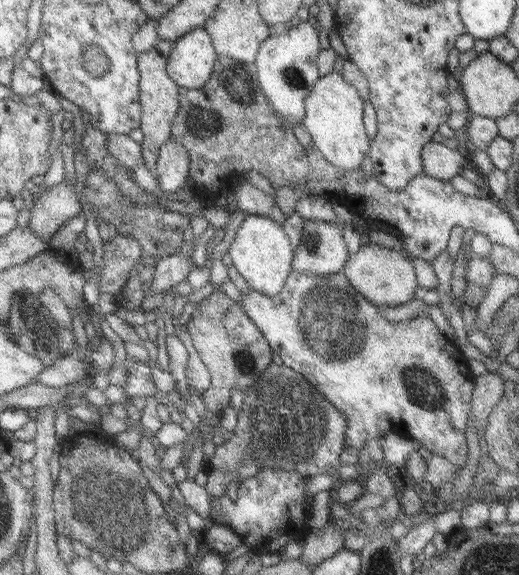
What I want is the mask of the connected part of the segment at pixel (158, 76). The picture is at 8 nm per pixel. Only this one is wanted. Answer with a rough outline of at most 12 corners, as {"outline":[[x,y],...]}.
{"outline":[[172,41],[138,53],[145,167],[158,169],[171,138],[177,84],[166,74]]}

